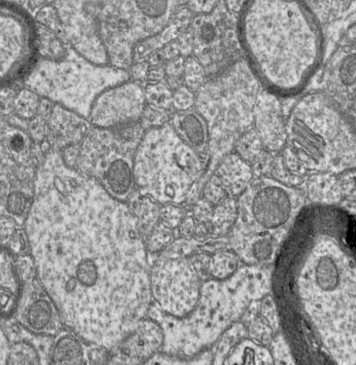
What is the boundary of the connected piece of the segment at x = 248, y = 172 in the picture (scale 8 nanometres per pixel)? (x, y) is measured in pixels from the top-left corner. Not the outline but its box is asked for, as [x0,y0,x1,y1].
[215,151,254,198]

